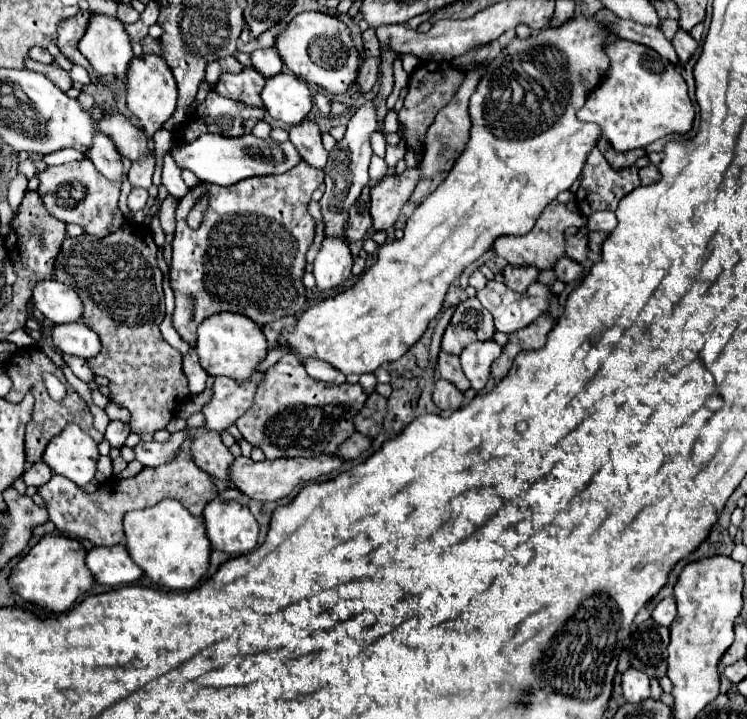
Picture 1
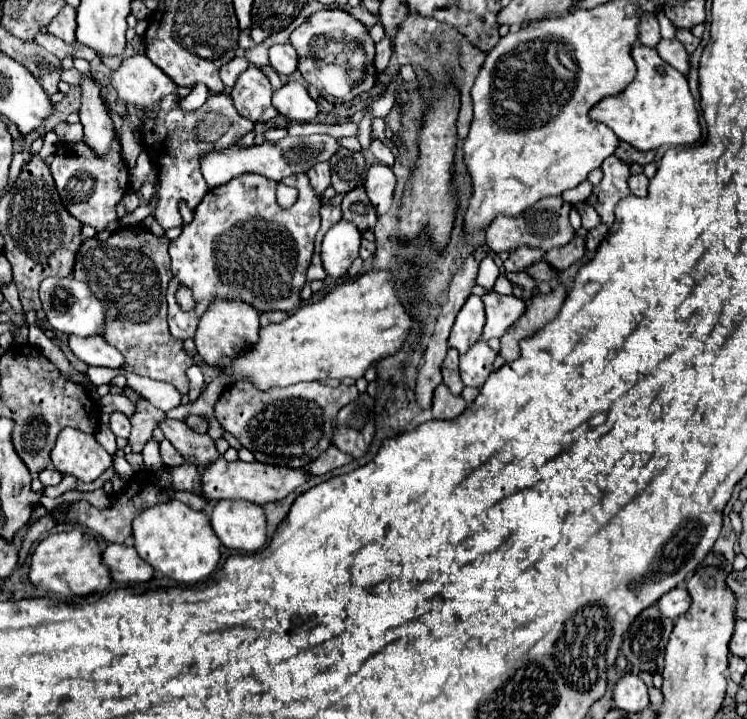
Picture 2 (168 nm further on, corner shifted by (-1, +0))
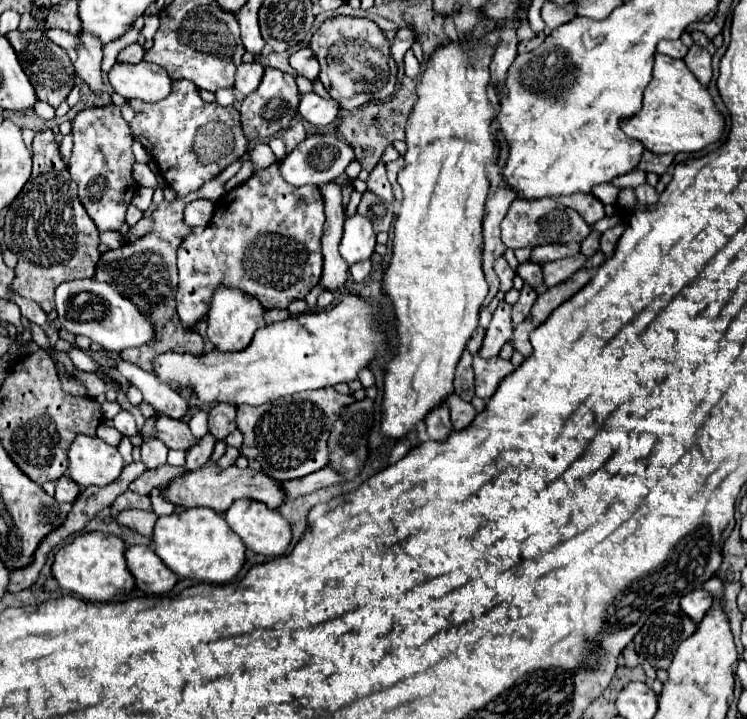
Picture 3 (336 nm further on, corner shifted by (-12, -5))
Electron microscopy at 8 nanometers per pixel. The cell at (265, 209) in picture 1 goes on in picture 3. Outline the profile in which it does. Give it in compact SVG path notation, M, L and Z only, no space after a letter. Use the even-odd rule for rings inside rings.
M272 164L264 170L256 170L254 176L248 178L242 186L226 192L216 202L214 216L210 222L214 224L208 224L204 232L188 234L178 248L180 282L176 292L176 308L182 324L188 330L194 330L194 326L202 318L206 318L212 296L220 286L238 288L258 298L266 310L272 310L272 308L288 308L290 302L302 300L320 282L322 262L324 262L322 258L324 202L320 198L320 190L316 186L300 186L300 188L290 186L280 176L278 164ZM302 198L306 198L306 204L300 204Z

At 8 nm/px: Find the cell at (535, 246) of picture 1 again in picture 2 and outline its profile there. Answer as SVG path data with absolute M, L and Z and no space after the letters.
M553 195L553 197L545 197L545 199L537 201L537 205L529 207L525 213L527 217L505 217L505 215L495 217L489 223L489 227L485 229L487 245L495 253L515 251L521 245L541 247L545 251L567 245L575 237L575 229L569 223L569 211L571 211L571 205L567 201L563 201L561 195Z

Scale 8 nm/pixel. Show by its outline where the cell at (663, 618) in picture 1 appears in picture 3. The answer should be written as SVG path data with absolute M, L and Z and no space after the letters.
M692 590L686 596L682 596L682 600L680 600L682 612L688 618L692 618L692 622L696 622L696 624L704 618L710 604L712 604L712 596L706 590Z

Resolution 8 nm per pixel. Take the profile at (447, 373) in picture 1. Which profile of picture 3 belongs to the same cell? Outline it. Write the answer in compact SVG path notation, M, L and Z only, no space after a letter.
M468 350L462 352L462 358L456 366L456 378L454 378L454 392L470 402L474 398L474 372L472 372L472 354Z

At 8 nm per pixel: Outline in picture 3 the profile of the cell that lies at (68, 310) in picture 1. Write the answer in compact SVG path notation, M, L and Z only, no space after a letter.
M92 278L60 284L56 288L56 312L60 324L68 332L88 336L92 342L110 352L140 346L152 338L152 324L136 310L136 306L122 298L112 286L96 282Z

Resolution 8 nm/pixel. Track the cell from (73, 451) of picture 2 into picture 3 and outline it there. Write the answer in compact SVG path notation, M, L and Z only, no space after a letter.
M78 434L68 450L68 476L80 486L106 486L124 468L124 460L114 446L108 446L98 436Z

